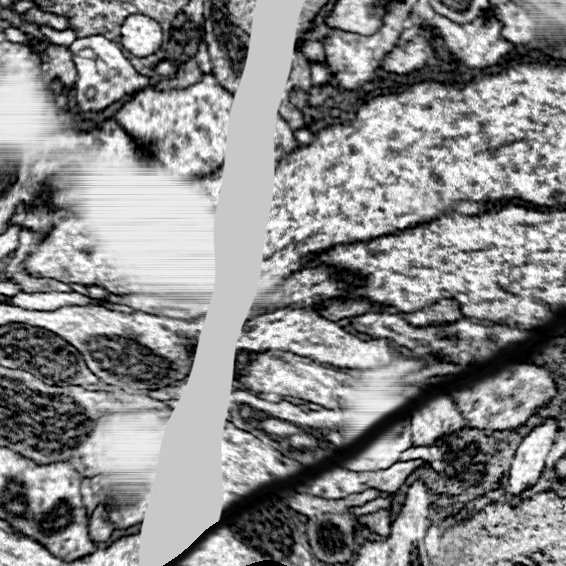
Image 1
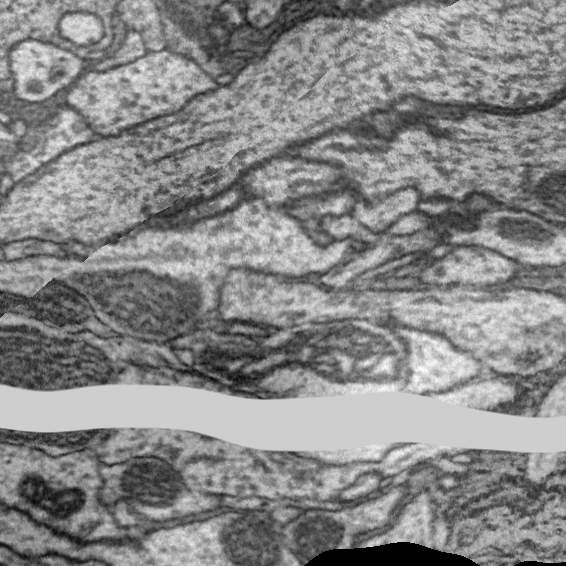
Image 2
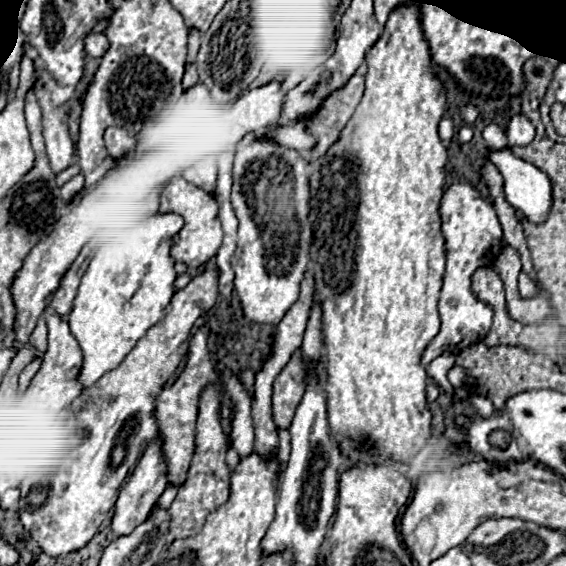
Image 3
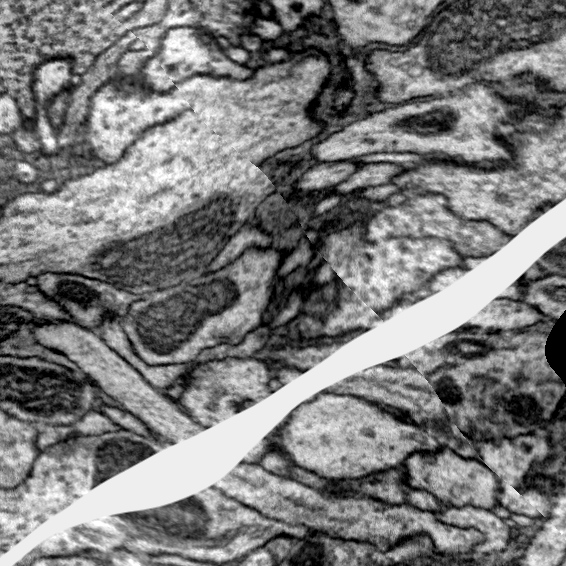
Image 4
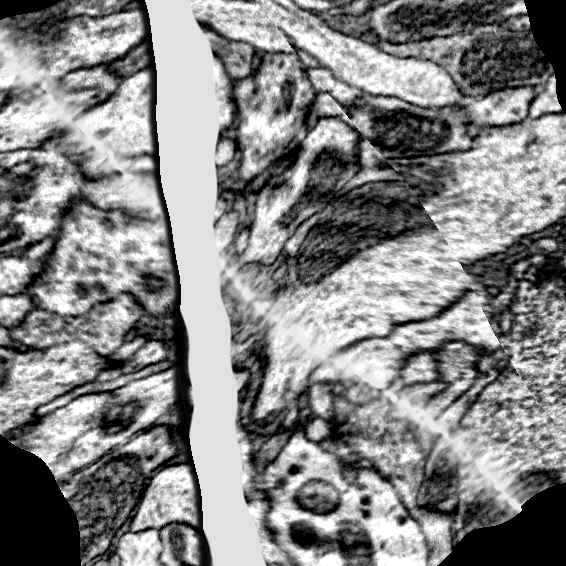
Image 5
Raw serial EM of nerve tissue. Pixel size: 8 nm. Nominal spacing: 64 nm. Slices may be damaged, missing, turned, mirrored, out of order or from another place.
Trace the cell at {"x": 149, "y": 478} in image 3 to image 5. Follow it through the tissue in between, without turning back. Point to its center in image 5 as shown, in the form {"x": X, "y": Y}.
{"x": 10, "y": 274}

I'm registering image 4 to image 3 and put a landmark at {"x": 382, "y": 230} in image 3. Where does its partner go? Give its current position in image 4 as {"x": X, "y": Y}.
{"x": 166, "y": 202}

